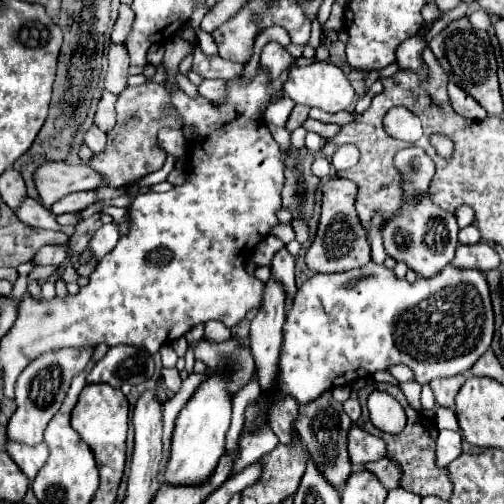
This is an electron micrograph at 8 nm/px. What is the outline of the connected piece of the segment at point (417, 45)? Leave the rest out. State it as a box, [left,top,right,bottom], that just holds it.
[397,36,427,80]

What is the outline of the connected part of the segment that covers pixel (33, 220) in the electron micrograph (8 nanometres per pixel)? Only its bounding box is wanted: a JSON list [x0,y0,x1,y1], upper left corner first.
[19,198,75,236]

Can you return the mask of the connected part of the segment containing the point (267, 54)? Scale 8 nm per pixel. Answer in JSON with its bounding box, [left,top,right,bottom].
[261,42,295,78]

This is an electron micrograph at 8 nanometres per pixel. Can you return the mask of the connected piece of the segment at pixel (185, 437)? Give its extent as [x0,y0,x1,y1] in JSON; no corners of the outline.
[165,370,231,486]

